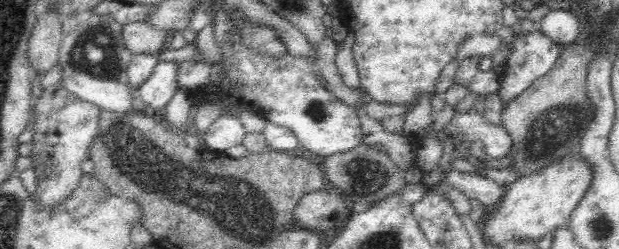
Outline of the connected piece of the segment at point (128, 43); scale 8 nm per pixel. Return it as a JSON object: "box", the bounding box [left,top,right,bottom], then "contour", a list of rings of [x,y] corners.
{"box":[122,21,166,56],"contour":[[[136,21],[122,27],[122,43],[130,53],[157,56],[166,46],[166,30],[157,29],[148,22]]]}

